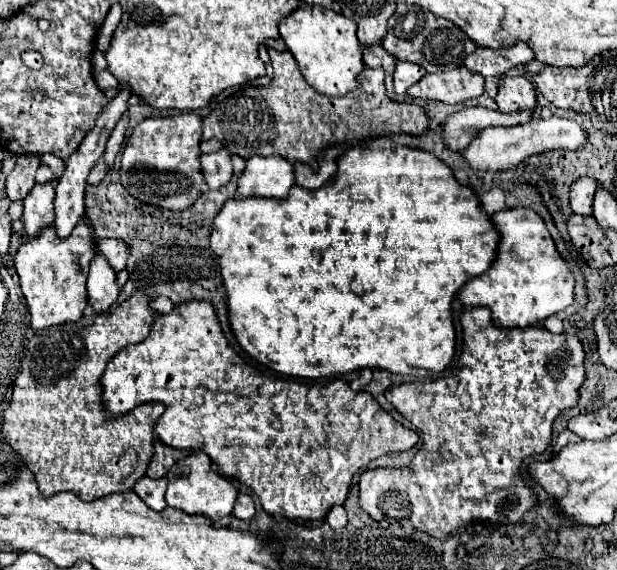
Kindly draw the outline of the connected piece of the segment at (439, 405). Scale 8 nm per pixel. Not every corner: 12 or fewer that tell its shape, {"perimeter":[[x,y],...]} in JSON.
{"perimeter":[[461,314],[461,370],[387,400],[419,430],[359,478],[449,536],[539,506],[521,476],[579,402],[579,336]]}

